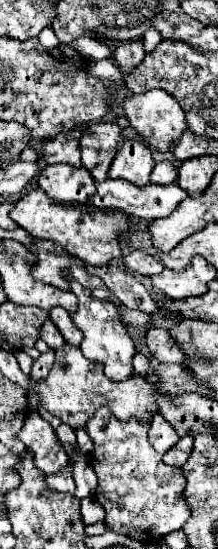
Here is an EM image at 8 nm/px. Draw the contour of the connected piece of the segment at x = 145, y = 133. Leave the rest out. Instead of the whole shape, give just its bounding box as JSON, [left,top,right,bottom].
[123,89,187,151]

